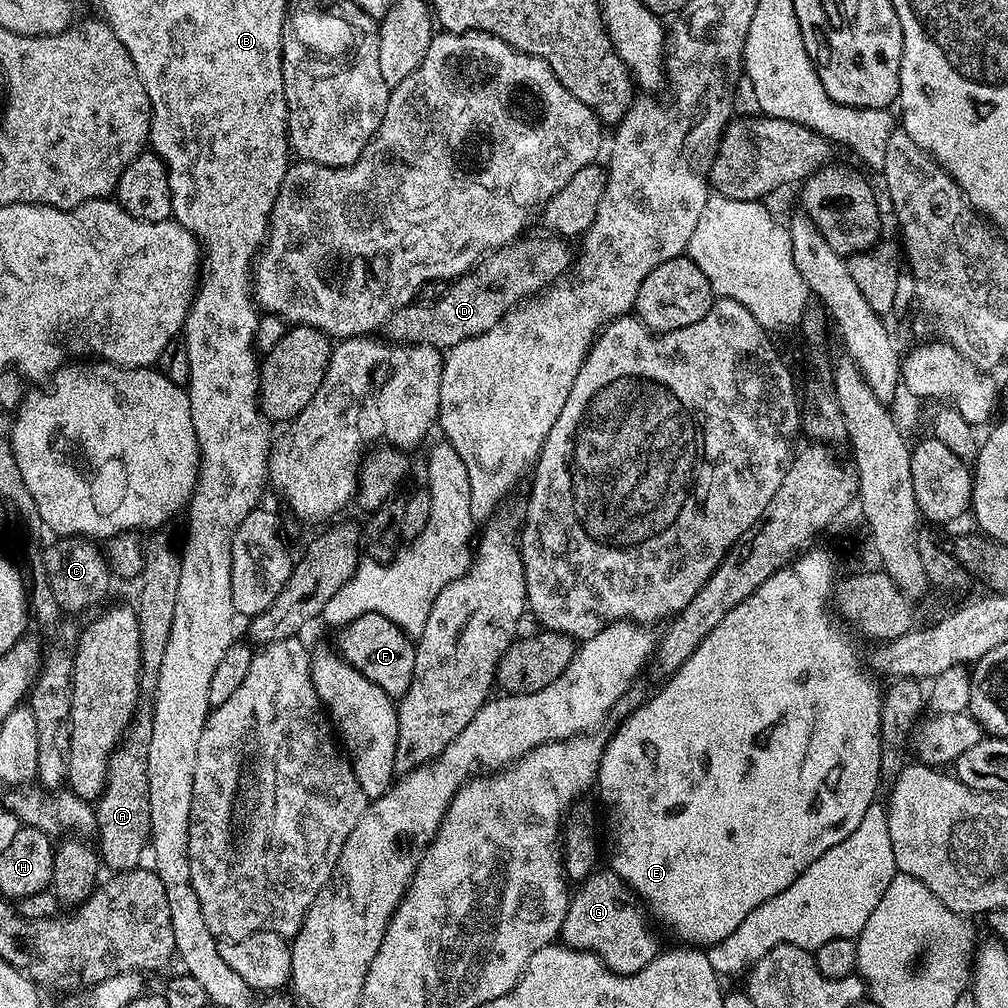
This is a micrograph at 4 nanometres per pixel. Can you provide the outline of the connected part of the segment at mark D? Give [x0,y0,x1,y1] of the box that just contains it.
[383,234,574,350]

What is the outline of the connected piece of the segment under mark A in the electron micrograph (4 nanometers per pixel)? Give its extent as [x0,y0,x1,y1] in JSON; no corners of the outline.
[95,706,152,873]

